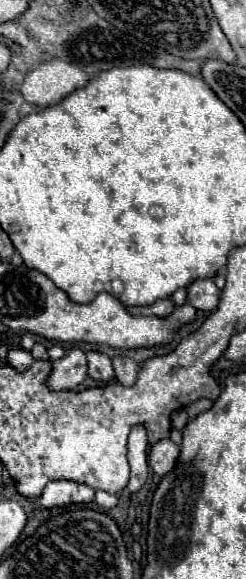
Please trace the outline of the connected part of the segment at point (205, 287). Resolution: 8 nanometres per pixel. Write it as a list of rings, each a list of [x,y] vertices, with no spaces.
[[[195,280],[187,286],[187,304],[197,310],[211,312],[219,304],[221,290],[215,286],[213,280]]]

